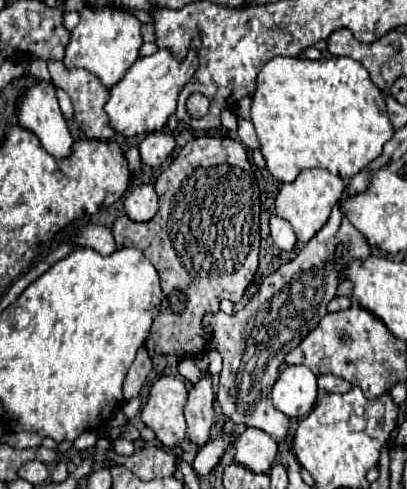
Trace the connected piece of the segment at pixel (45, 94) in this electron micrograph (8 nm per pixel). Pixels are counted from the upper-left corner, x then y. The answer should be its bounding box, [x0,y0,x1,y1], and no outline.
[18,82,74,158]

